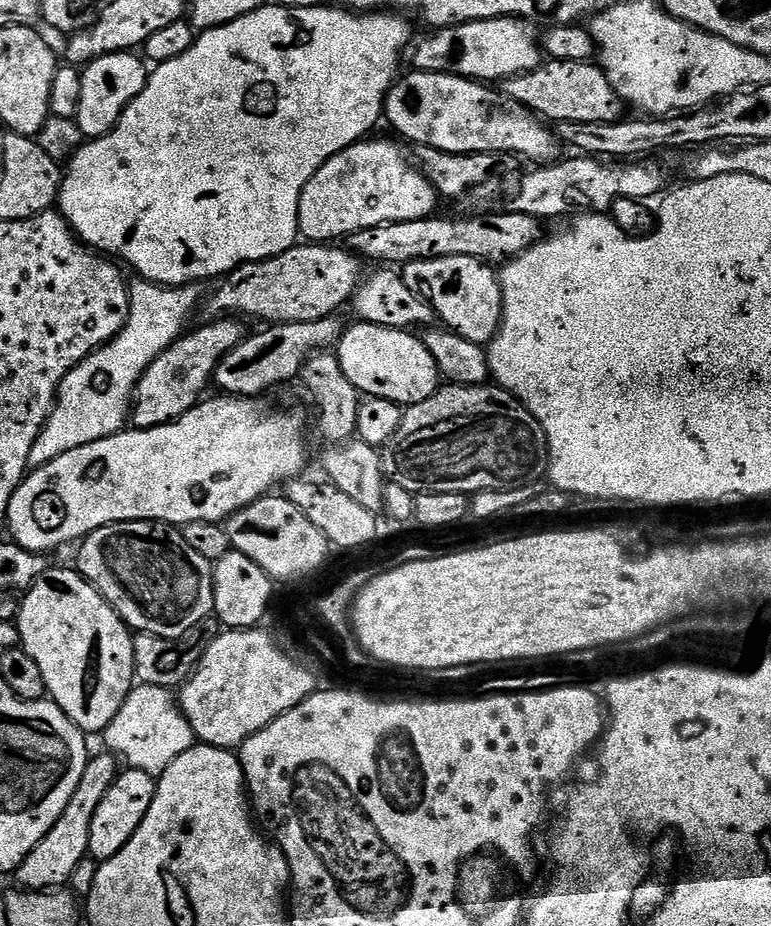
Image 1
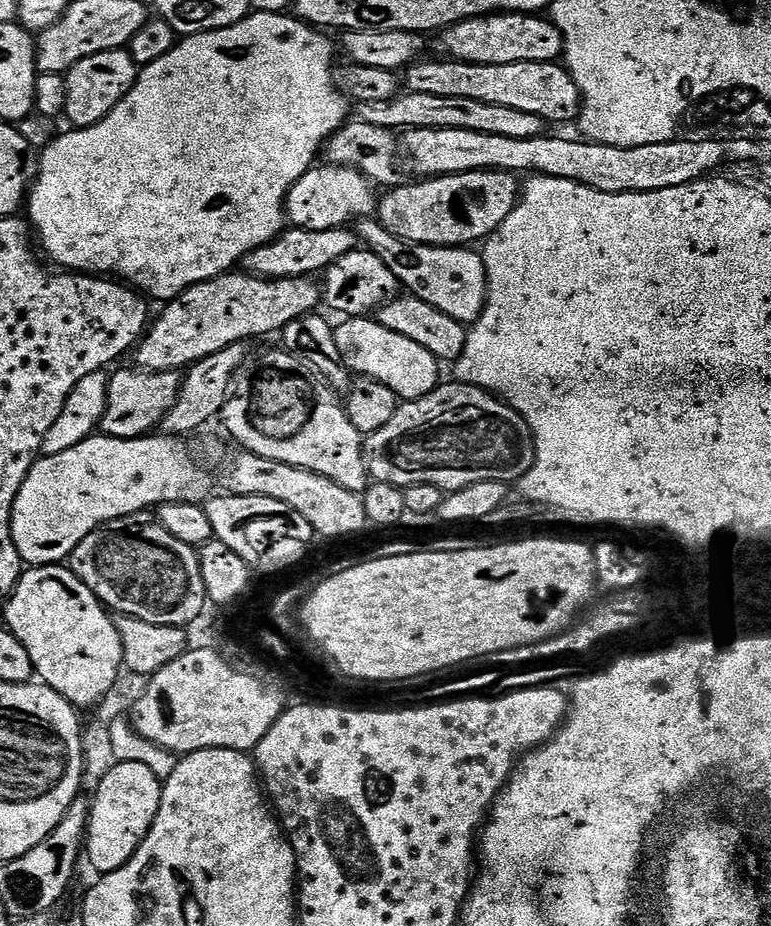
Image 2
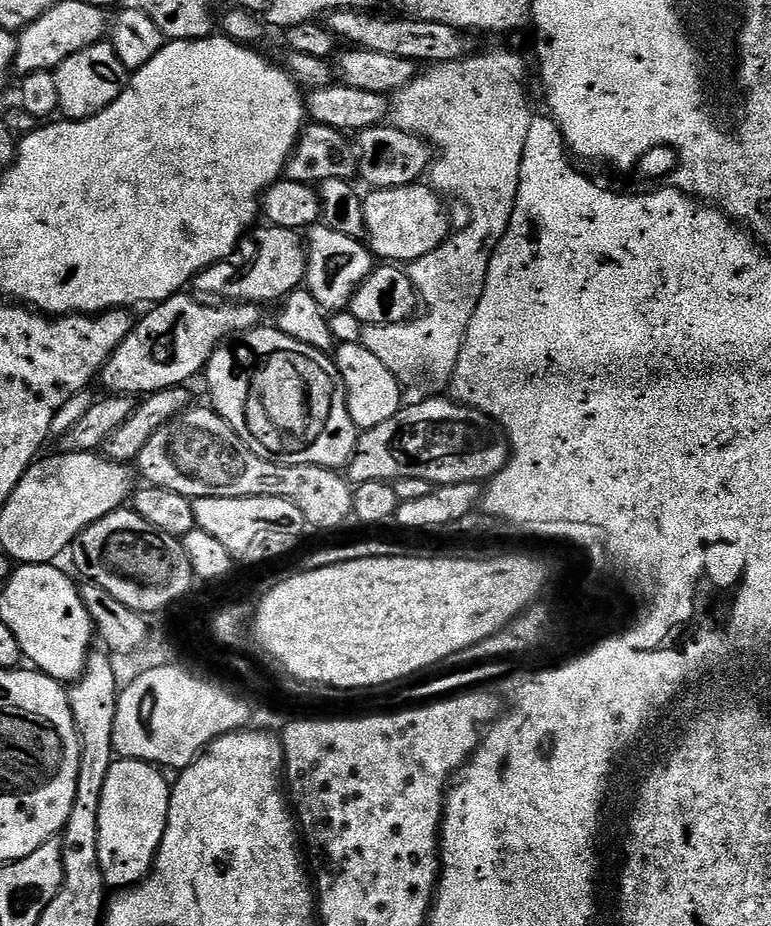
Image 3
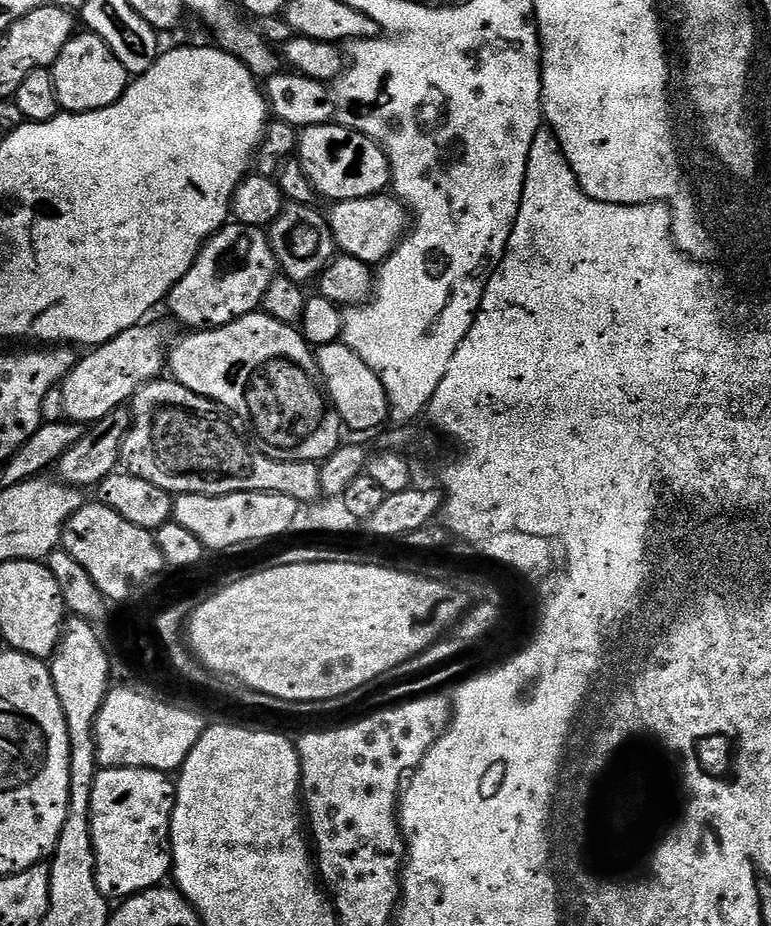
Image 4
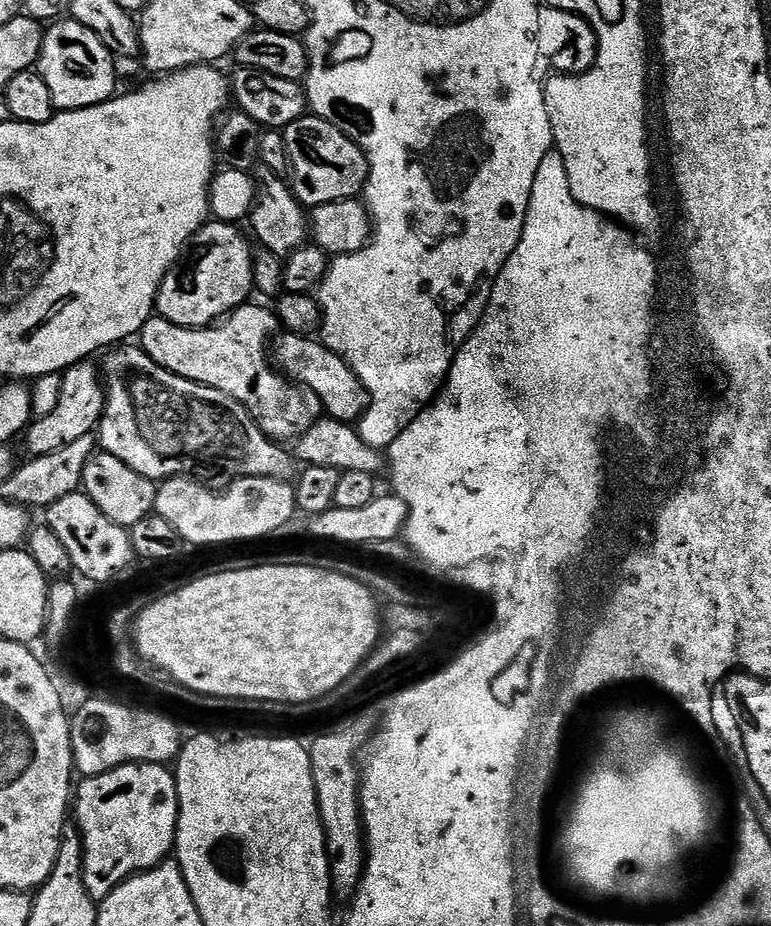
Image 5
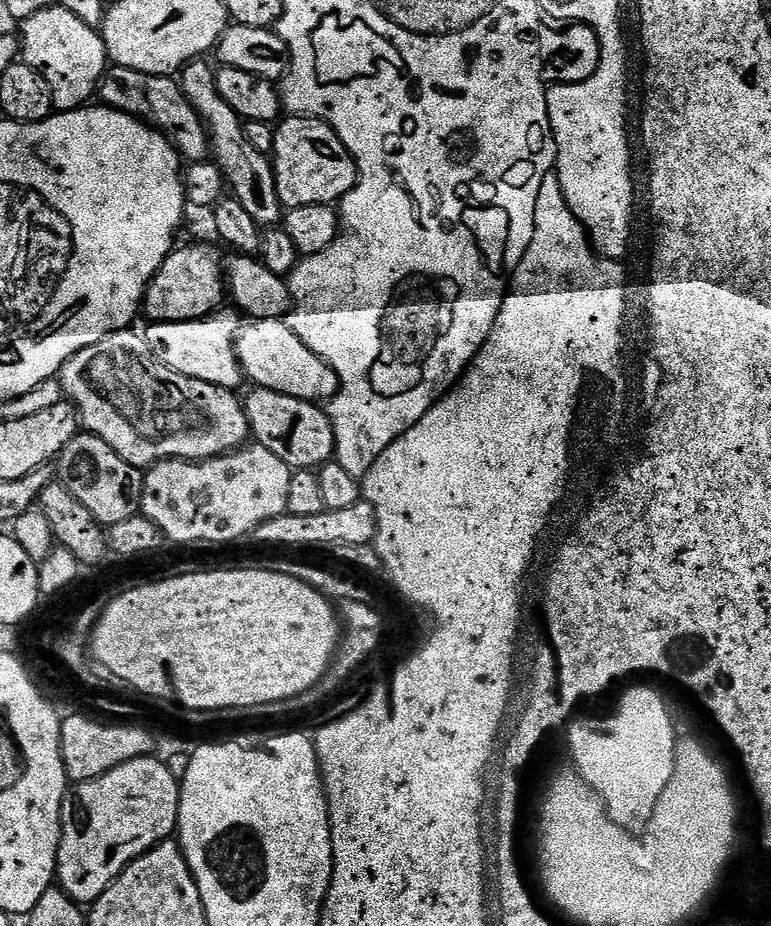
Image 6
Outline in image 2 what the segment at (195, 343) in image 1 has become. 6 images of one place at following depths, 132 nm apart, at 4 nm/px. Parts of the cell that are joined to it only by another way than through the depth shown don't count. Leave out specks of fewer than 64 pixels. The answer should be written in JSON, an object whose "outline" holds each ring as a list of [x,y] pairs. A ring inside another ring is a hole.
{"outline":[[[117,367],[116,373],[108,376],[108,401],[99,431],[105,436],[138,440],[151,433],[164,421],[164,416],[176,404],[180,396],[180,372],[146,372],[132,368]]]}

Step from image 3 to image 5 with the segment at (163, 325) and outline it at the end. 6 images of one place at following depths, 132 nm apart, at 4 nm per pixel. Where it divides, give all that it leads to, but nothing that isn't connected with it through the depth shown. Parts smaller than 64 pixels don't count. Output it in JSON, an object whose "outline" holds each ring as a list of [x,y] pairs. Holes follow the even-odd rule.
{"outline":[[[91,359],[71,364],[62,373],[62,395],[58,397],[58,406],[54,406],[51,414],[35,417],[23,433],[22,441],[28,447],[29,457],[50,454],[50,450],[58,450],[77,438],[89,435],[99,425],[100,416],[104,413],[104,397],[106,384],[102,379],[99,367],[92,365]]]}

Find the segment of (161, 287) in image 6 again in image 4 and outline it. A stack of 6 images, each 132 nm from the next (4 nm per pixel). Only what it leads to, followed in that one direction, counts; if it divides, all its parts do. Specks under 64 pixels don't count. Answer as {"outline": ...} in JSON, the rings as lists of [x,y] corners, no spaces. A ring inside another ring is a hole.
{"outline":[[[229,222],[205,242],[196,256],[194,266],[190,266],[186,278],[182,278],[182,282],[173,286],[172,293],[166,301],[166,308],[169,308],[185,324],[185,329],[221,328],[223,324],[229,324],[246,314],[257,311],[266,290],[270,290],[270,282],[277,275],[276,255],[272,243],[268,240],[267,231],[263,228]]]}

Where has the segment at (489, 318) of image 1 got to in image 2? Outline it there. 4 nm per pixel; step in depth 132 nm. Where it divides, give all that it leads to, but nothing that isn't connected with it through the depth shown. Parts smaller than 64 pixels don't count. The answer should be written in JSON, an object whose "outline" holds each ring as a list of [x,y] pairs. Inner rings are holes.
{"outline":[[[376,218],[355,221],[354,231],[359,243],[367,251],[382,258],[390,274],[394,274],[394,278],[411,295],[422,302],[430,302],[430,306],[442,310],[442,314],[454,318],[462,325],[471,326],[476,323],[488,301],[488,275],[484,257],[479,251],[468,246],[436,248],[433,244],[406,242],[386,231]]]}

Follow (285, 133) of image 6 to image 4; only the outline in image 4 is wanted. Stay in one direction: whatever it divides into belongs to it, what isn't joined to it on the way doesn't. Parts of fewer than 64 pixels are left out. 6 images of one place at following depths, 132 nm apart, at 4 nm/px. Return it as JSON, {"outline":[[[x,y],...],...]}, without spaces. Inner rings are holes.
{"outline":[[[335,122],[299,129],[295,155],[317,193],[328,202],[381,195],[392,183],[392,163],[373,136]]]}

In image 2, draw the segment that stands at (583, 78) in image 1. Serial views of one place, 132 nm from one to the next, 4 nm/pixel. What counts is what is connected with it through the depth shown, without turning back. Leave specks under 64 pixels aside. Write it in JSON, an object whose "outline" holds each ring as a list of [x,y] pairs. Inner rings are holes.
{"outline":[[[451,58],[439,59],[425,59],[411,65],[406,72],[407,91],[438,94],[442,98],[474,98],[474,102],[510,106],[510,110],[538,114],[538,118],[549,125],[564,124],[579,117],[580,91],[563,63],[510,62],[510,66],[482,66]]]}

